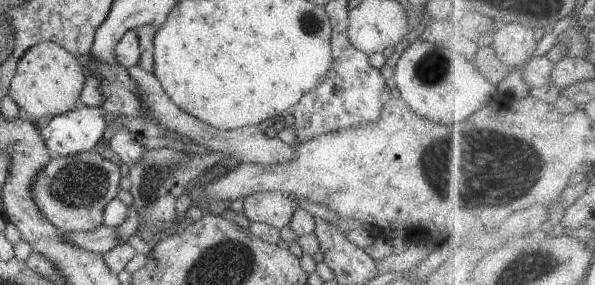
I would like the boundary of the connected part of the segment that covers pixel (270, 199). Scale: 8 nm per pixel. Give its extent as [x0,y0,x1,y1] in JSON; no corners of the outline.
[243,192,297,230]

